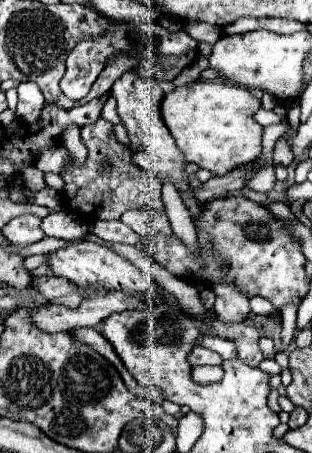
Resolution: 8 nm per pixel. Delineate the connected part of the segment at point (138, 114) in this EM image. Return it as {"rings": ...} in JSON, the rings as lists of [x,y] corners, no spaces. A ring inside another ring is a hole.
{"rings":[[[128,70],[124,72],[124,76],[120,76],[120,80],[116,80],[110,88],[110,94],[116,98],[118,102],[118,116],[122,120],[122,124],[128,130],[128,136],[132,140],[132,144],[136,146],[134,152],[134,162],[138,166],[142,166],[145,172],[152,174],[158,180],[170,178],[174,182],[174,186],[178,188],[178,192],[184,198],[184,204],[188,206],[190,214],[196,214],[200,210],[200,202],[196,202],[190,196],[190,184],[188,184],[188,174],[182,170],[184,168],[184,158],[180,154],[180,150],[176,148],[168,128],[164,126],[162,118],[160,118],[160,100],[164,96],[164,92],[160,90],[158,84],[150,84],[146,78],[142,78],[138,72]]]}

